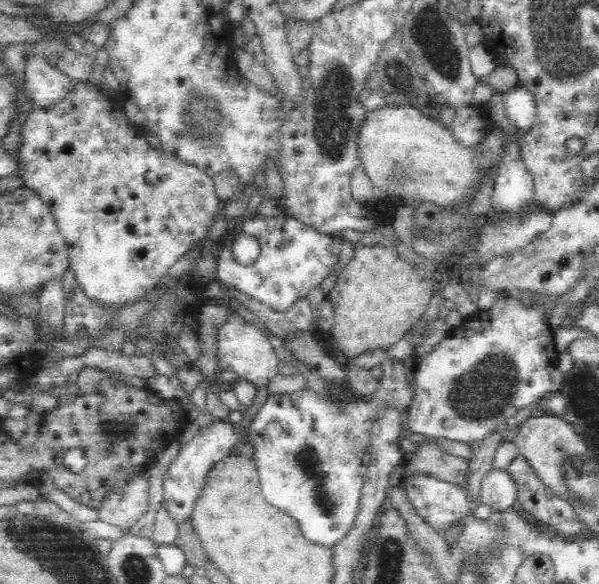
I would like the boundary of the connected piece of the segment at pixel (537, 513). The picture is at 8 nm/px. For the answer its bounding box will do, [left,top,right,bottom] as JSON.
[502,454,583,541]

